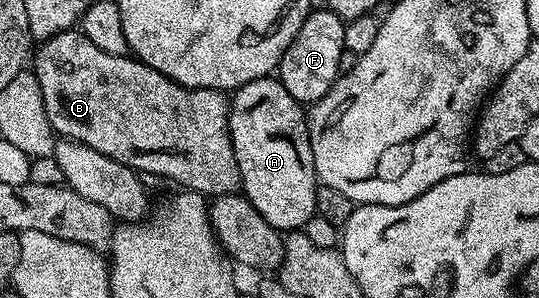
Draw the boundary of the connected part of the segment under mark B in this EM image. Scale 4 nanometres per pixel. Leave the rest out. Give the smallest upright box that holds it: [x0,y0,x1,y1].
[33,28,240,196]

